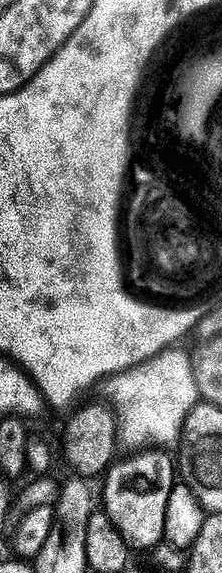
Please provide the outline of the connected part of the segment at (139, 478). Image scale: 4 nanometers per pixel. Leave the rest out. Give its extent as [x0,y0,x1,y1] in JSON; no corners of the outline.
[103,449,171,552]

